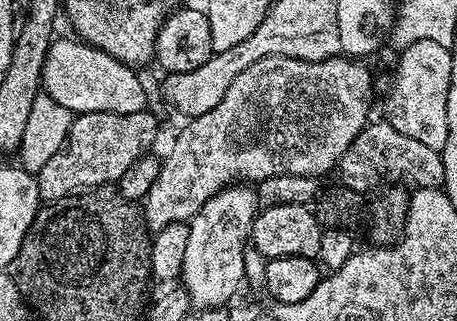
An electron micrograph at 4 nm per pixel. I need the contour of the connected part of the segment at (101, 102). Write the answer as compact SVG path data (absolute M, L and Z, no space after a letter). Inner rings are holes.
M72 38L54 39L43 65L44 93L76 115L89 112L113 112L115 115L132 115L146 110L147 92L132 67L117 61L104 50Z

